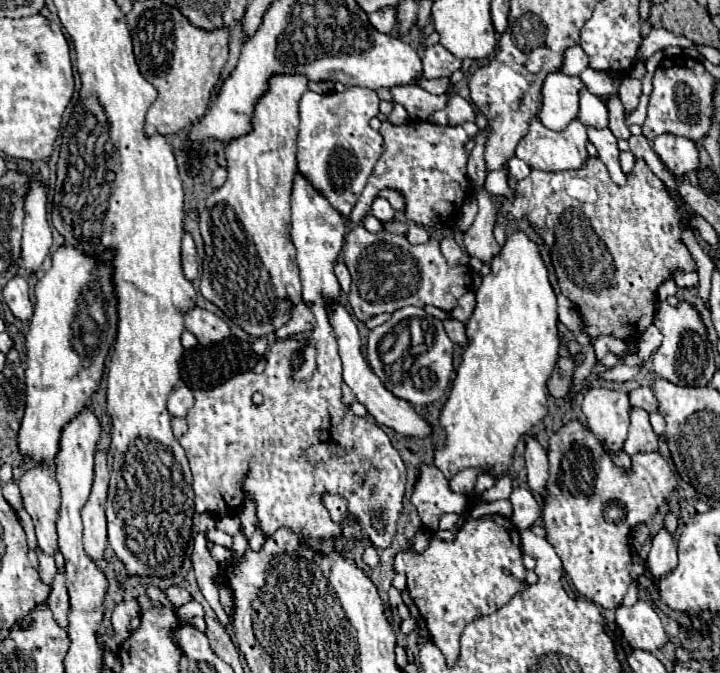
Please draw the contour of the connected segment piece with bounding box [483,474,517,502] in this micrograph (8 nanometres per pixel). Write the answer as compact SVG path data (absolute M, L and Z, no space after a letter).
M507 474L501 480L497 480L497 486L491 490L483 492L483 500L487 502L495 502L495 500L507 500L511 494L511 484L517 478L517 474Z

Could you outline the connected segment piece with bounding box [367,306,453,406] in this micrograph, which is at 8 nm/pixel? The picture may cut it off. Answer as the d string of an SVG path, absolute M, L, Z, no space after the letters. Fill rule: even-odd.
M407 306L407 308L401 308L401 310L393 312L391 320L385 322L383 326L377 326L377 328L371 330L371 334L369 334L369 348L367 348L367 360L371 364L371 370L377 374L377 378L383 382L383 386L391 394L395 394L397 398L407 400L413 406L423 406L423 404L429 404L429 402L437 400L449 386L449 376L451 376L451 370L453 370L453 342L447 338L441 320L427 316L423 308ZM403 320L419 320L421 322L423 344L409 348L409 356L405 356L405 366L397 372L391 366L383 364L383 360L381 360L381 356L377 352L377 346L383 340L383 336L387 332L393 332L393 328L399 322L403 322Z

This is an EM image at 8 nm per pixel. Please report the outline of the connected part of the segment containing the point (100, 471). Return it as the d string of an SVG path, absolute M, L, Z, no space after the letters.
M105 452L95 454L95 480L91 488L91 496L81 510L83 518L83 542L85 552L93 562L103 560L105 546L107 546L107 520L105 520L105 498L109 486L109 470Z

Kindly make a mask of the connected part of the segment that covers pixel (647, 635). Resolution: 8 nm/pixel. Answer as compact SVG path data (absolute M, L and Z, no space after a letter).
M637 600L633 606L619 606L615 612L617 624L623 630L625 640L639 650L659 650L667 638L663 624L647 600Z

